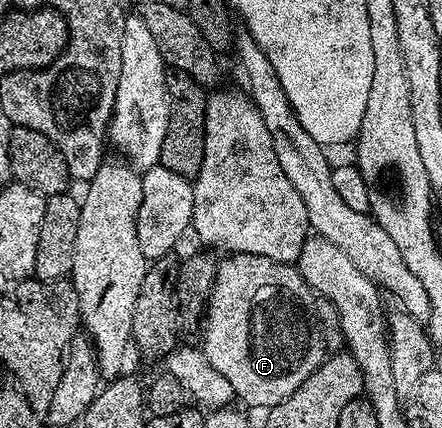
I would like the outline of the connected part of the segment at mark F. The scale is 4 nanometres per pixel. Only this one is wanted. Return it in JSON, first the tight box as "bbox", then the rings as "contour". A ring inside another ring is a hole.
{"bbox":[203,252,327,410],"contour":[[[242,252],[232,253],[228,257],[226,264],[222,263],[217,269],[217,279],[213,282],[213,290],[209,293],[209,302],[207,305],[207,315],[203,320],[203,329],[205,328],[205,344],[203,343],[204,354],[211,366],[223,374],[233,387],[234,397],[240,399],[245,404],[250,404],[253,408],[262,408],[268,410],[283,402],[283,398],[291,398],[303,382],[318,368],[325,359],[327,359],[327,349],[325,340],[322,336],[322,329],[319,327],[318,315],[315,311],[315,293],[309,287],[309,283],[297,272],[296,267],[291,264],[280,264],[271,262],[271,258],[263,258],[259,254],[243,254]]]}

